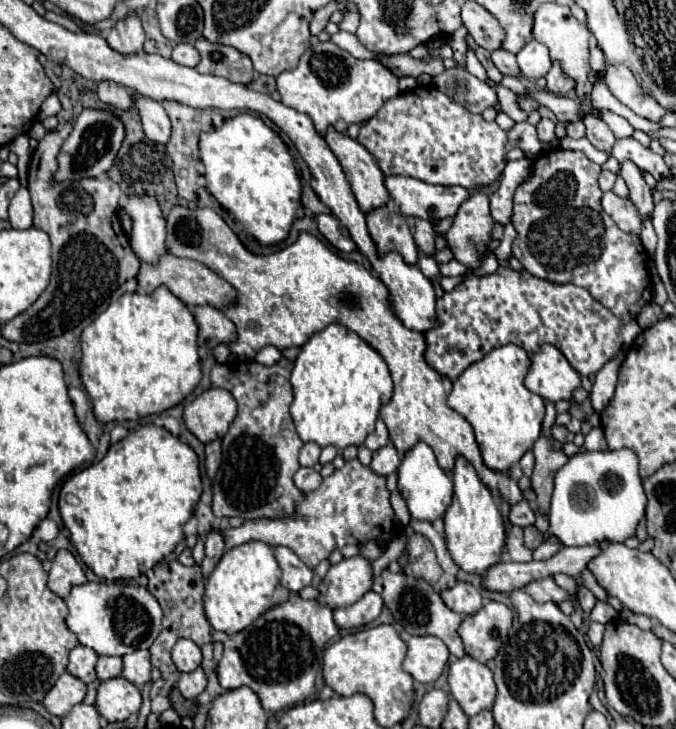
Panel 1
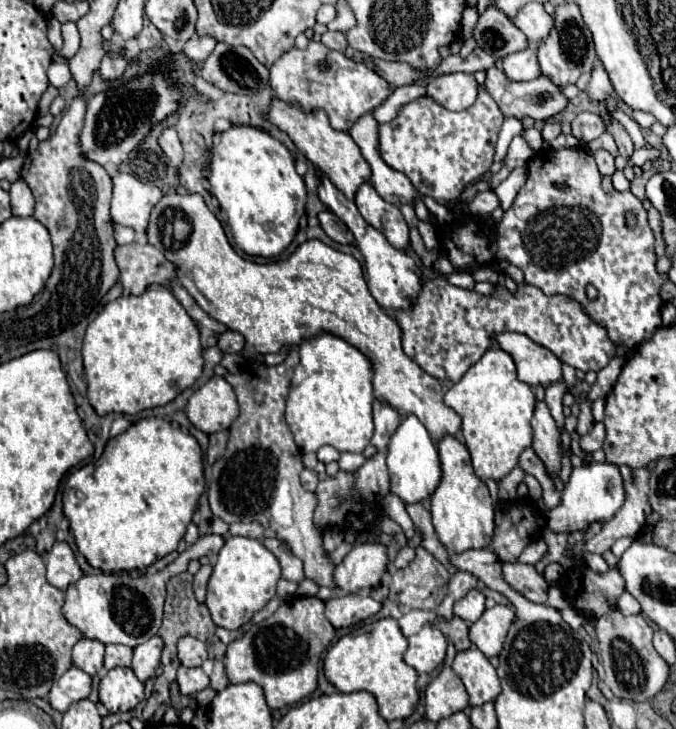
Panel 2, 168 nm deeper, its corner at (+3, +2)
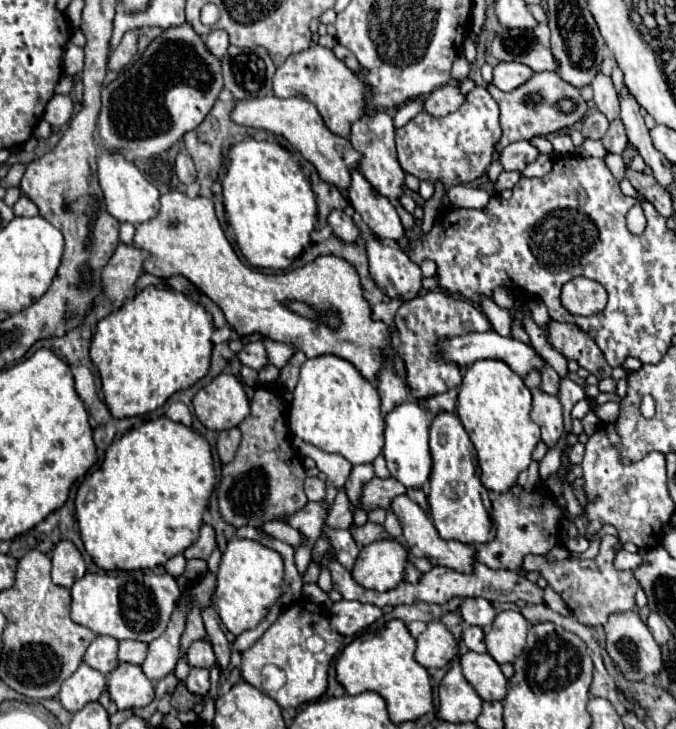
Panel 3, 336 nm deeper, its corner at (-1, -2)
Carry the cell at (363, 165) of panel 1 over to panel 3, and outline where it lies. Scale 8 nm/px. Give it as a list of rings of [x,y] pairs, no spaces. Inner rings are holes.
[[[271,95],[271,97],[253,97],[253,99],[235,101],[235,107],[231,111],[231,121],[237,125],[265,129],[275,135],[283,135],[309,163],[315,165],[321,179],[325,179],[327,183],[331,183],[339,189],[347,189],[349,179],[351,179],[349,171],[355,165],[359,165],[359,153],[355,153],[355,149],[351,147],[351,141],[331,133],[325,127],[315,105],[311,105],[311,101],[307,101],[303,97],[279,99],[279,97]]]

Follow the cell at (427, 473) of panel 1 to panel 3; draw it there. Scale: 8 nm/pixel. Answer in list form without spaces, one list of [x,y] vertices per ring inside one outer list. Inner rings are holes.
[[[405,401],[385,415],[385,447],[383,455],[387,459],[387,469],[401,481],[407,489],[421,489],[431,473],[431,453],[429,453],[429,413],[417,401]]]

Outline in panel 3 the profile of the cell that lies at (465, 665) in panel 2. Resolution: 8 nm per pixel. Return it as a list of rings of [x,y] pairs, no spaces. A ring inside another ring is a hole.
[[[465,651],[459,655],[461,671],[483,701],[501,701],[507,695],[507,679],[489,653]]]

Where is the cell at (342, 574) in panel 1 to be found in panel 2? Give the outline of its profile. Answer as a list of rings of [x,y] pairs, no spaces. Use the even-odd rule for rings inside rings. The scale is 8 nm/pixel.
[[[359,543],[335,567],[333,579],[343,593],[367,593],[385,573],[387,553],[381,543]]]

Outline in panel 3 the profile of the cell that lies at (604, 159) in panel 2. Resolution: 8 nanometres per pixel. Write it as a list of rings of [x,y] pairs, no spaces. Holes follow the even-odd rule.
[[[621,119],[609,121],[609,129],[607,129],[607,133],[605,133],[605,137],[601,141],[603,141],[603,145],[605,145],[605,149],[609,153],[623,153],[625,147],[629,145],[623,121]]]

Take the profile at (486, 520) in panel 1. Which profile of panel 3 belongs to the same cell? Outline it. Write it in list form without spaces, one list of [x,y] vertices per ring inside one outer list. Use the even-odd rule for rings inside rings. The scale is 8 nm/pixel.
[[[441,411],[431,423],[431,475],[429,475],[429,505],[435,529],[443,539],[455,539],[461,543],[487,543],[495,537],[495,525],[491,521],[489,491],[479,479],[475,447],[465,433],[461,419],[455,413]]]

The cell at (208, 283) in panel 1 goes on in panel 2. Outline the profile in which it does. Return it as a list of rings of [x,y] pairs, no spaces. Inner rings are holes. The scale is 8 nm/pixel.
[[[131,243],[131,245],[121,245],[115,249],[115,261],[121,269],[121,283],[125,287],[125,293],[141,295],[151,283],[159,283],[165,287],[171,287],[171,281],[177,281],[177,265],[167,261],[159,249],[155,249],[149,243]]]

